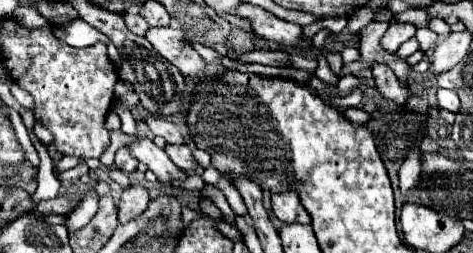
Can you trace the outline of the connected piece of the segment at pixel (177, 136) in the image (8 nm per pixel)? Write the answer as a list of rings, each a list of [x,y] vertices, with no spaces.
[[[150,118],[150,120],[146,120],[146,124],[150,126],[150,130],[156,136],[164,138],[168,144],[184,144],[184,138],[174,122],[168,122],[166,118]]]

